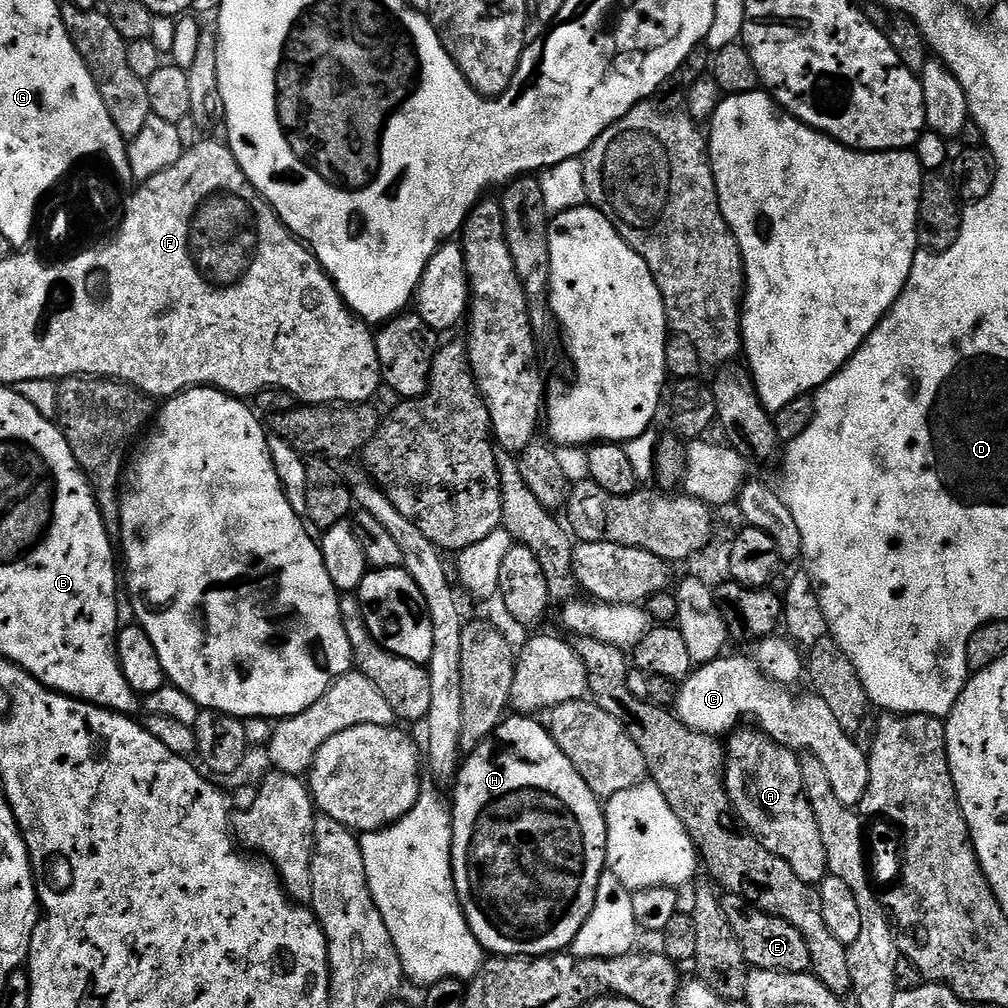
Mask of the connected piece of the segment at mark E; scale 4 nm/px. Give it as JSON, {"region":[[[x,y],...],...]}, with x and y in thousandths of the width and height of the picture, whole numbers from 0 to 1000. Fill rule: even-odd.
{"region":[[[719,888],[713,898],[727,932],[736,942],[739,957],[755,964],[803,963],[806,951],[803,949],[800,935],[782,915],[752,903],[737,889]]]}

